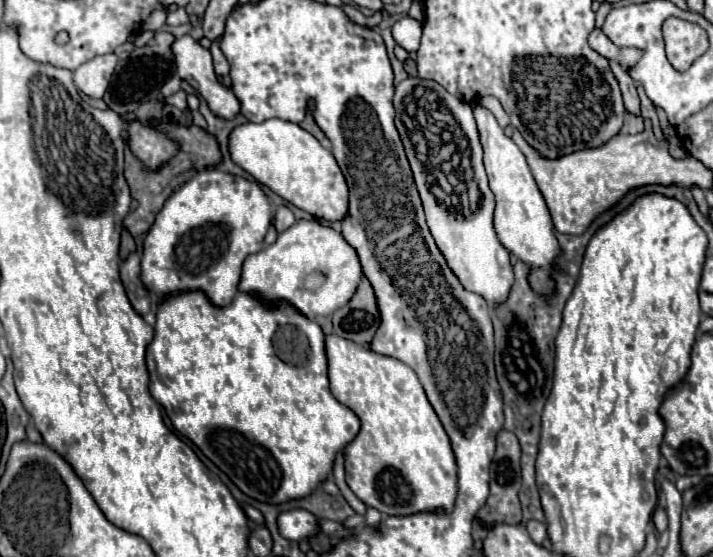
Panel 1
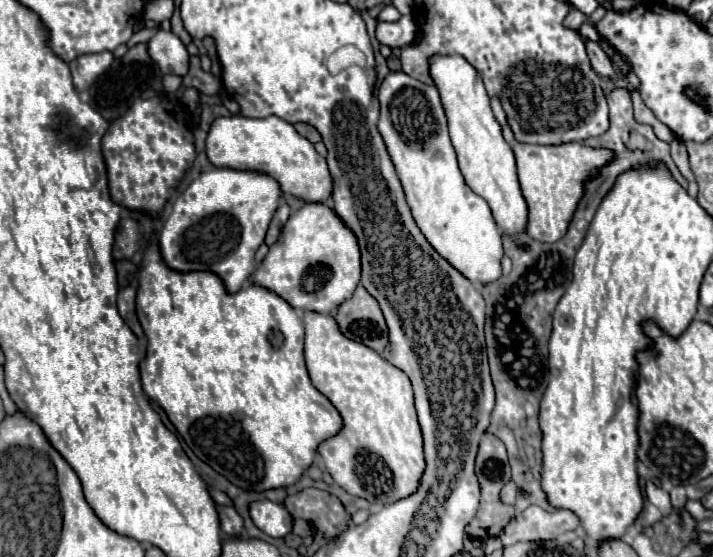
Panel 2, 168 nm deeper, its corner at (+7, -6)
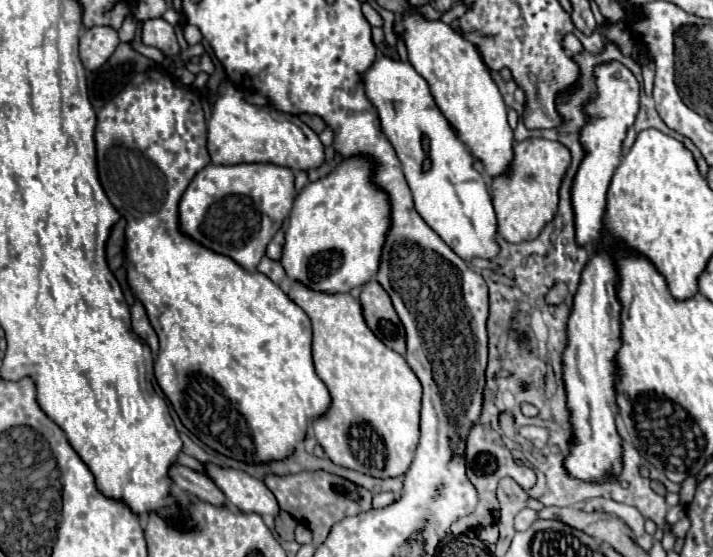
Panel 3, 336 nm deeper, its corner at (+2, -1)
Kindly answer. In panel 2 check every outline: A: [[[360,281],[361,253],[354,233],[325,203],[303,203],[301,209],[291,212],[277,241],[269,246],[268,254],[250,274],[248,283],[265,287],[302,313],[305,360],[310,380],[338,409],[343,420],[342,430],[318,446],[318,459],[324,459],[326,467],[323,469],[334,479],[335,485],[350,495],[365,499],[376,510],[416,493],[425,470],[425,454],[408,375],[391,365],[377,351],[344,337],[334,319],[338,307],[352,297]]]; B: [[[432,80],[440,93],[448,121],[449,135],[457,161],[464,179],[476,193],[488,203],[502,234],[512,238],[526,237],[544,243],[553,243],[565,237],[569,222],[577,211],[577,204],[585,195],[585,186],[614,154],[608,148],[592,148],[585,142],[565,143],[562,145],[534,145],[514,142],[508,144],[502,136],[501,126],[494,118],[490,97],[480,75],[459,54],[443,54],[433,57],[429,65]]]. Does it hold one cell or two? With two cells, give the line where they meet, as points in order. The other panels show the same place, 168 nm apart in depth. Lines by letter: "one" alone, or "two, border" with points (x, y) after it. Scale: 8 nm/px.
A: two, border (302, 313), (305, 310), (311, 310), (313, 312), (333, 315)
B: two, border (512, 144), (517, 179), (521, 194), (527, 204), (525, 234)

